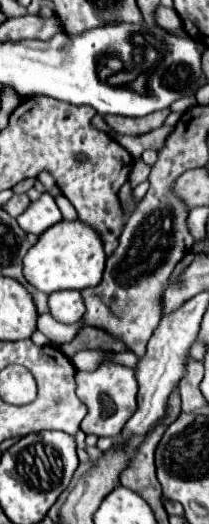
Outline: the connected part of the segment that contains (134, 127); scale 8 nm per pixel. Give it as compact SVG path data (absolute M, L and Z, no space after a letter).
M159 110L159 112L143 116L143 118L105 116L105 122L109 124L109 128L113 128L121 136L141 136L141 134L147 134L147 132L163 126L163 122L169 114L171 114L171 110Z

